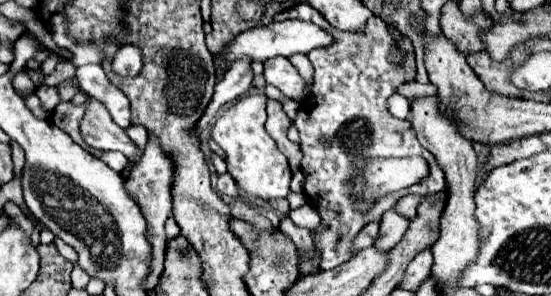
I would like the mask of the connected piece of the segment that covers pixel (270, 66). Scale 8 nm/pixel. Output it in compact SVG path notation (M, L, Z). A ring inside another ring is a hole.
M272 58L264 62L264 78L268 84L280 88L288 98L298 100L304 90L304 80L288 58Z

